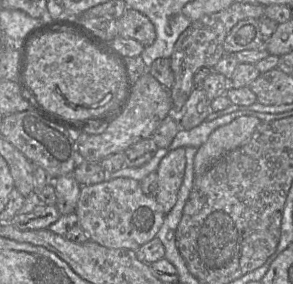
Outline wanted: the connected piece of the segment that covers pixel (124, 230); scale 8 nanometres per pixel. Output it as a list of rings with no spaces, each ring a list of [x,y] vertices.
[[[131,178],[82,186],[75,212],[89,240],[107,248],[133,251],[156,237],[166,215],[155,197],[145,195],[140,182]]]

